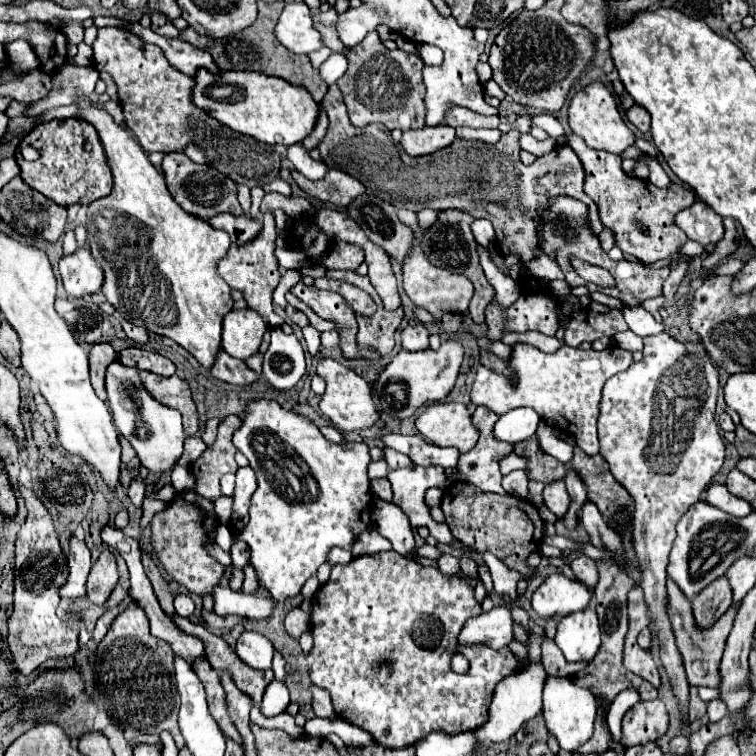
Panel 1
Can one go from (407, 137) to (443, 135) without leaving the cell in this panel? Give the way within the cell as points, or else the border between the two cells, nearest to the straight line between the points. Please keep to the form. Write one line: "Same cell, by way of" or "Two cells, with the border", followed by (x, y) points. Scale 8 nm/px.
Same cell, by way of (426, 134)

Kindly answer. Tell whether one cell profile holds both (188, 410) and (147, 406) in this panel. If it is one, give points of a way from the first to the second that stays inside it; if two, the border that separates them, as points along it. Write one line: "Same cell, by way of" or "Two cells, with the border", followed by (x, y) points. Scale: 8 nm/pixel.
Two cells, with the border (141, 371), (140, 376), (146, 390), (158, 402), (180, 411), (183, 418), (183, 429), (187, 436)

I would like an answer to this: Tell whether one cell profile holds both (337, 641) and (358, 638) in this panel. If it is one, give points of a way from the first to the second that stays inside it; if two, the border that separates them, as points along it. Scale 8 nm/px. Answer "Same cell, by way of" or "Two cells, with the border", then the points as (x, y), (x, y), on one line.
Same cell, by way of (339, 639)

